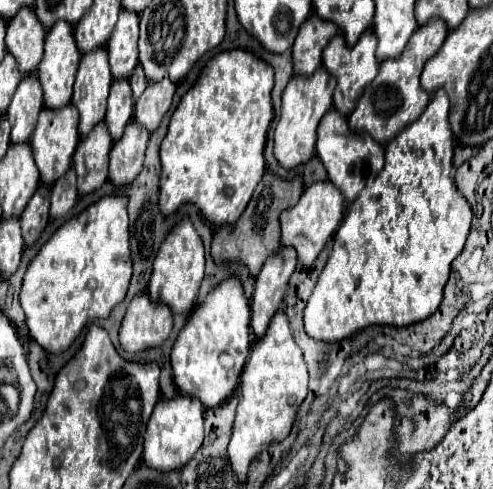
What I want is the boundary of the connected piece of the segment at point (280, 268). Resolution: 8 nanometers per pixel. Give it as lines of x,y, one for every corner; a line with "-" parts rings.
282,245
278,251
274,251
260,275
256,277
256,289
252,297
252,331
256,337
262,337
268,329
268,323
276,309
282,303
282,297
288,289
288,279
296,269
296,251
292,247

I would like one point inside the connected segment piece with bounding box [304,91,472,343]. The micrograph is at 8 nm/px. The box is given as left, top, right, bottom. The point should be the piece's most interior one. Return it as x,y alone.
391,257

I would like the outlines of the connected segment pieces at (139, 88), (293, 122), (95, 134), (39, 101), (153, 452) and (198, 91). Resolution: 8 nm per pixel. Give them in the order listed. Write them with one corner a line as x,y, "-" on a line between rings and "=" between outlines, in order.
136,65
134,73
132,73
132,77
130,77
130,83
132,83
134,97
138,99
138,97
142,95
142,91
146,89
146,85
148,85
148,79
146,79
146,75
144,75
144,71
142,71
142,67
140,67
140,65
=
318,67
318,71
310,75
310,79
302,79
302,75
294,75
290,79
282,95
282,117
276,125
274,137
274,157
282,167
292,169
312,157
316,145
316,127
322,115
332,109
334,87
334,75
330,75
324,67
=
100,121
84,139
80,139
74,153
74,169
78,173
78,193
88,195
104,185
108,179
108,153
112,137
104,121
=
30,73
20,81
14,93
14,99
6,111
6,117
12,125
12,131
10,131
12,143
30,141
30,135
36,127
36,119
42,107
44,107
44,97
42,97
40,81
36,73
=
176,395
172,399
160,399
148,421
144,435
144,463
158,471
172,471
184,467
200,449
204,439
204,405
190,395
=
230,49
218,53
212,61
208,61
196,83
188,89
188,93
176,107
170,119
168,135
164,137
160,147
162,177
160,177
158,203
164,215
174,213
186,201
192,201
200,207
202,215
214,225
232,225
238,221
266,171
264,161
266,131
274,117
270,101
272,85
274,85
274,69
266,61
256,57
252,51

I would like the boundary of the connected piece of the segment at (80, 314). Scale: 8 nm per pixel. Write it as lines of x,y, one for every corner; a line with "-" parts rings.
108,195
66,221
30,261
20,289
30,337
44,351
66,351
92,319
108,317
114,305
126,297
130,277
126,195

